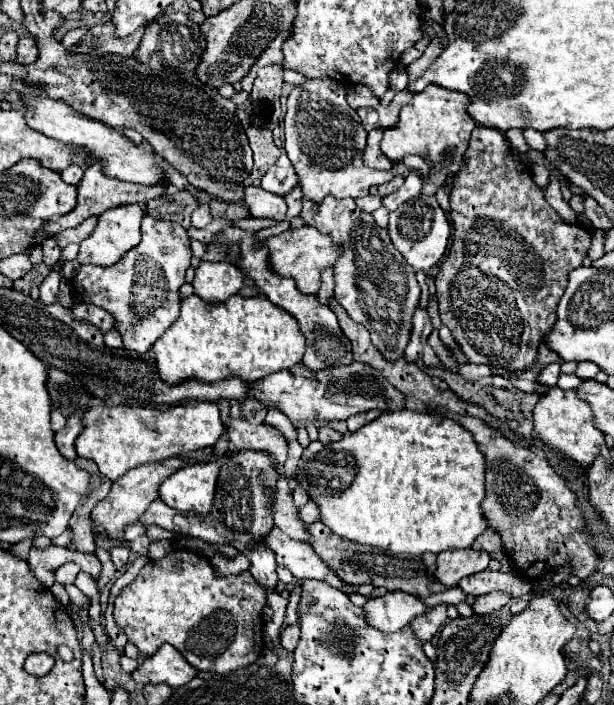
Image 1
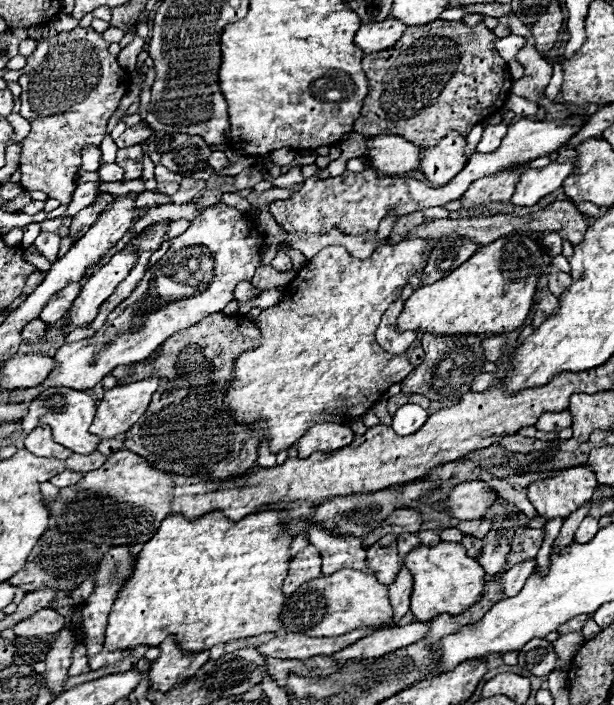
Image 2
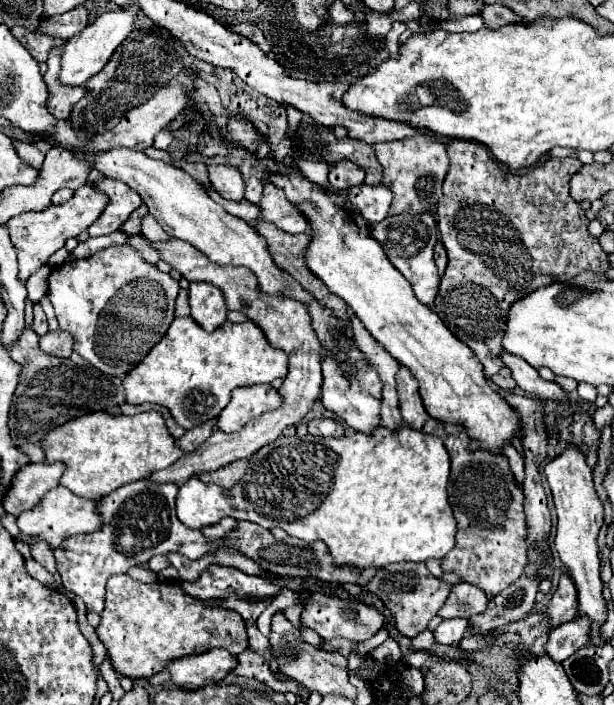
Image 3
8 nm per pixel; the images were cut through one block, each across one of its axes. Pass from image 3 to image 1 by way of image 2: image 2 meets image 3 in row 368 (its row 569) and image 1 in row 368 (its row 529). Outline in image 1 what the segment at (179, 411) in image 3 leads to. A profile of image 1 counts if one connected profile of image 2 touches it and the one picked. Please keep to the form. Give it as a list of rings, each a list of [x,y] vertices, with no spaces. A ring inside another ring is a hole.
[[[192,294],[188,298],[182,298],[178,320],[158,338],[152,350],[154,350],[160,376],[164,376],[164,382],[168,384],[178,384],[186,378],[216,382],[228,376],[240,376],[246,382],[256,382],[278,370],[300,364],[304,356],[304,334],[292,314],[276,308],[276,304],[272,304],[262,294],[252,298],[244,298],[236,294],[220,304],[210,304],[206,300],[202,302],[200,296]]]

